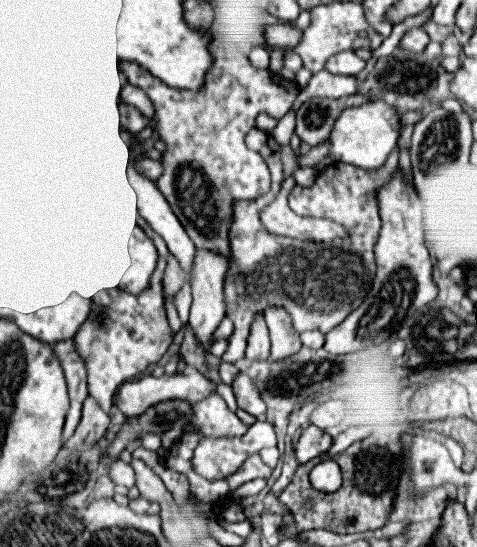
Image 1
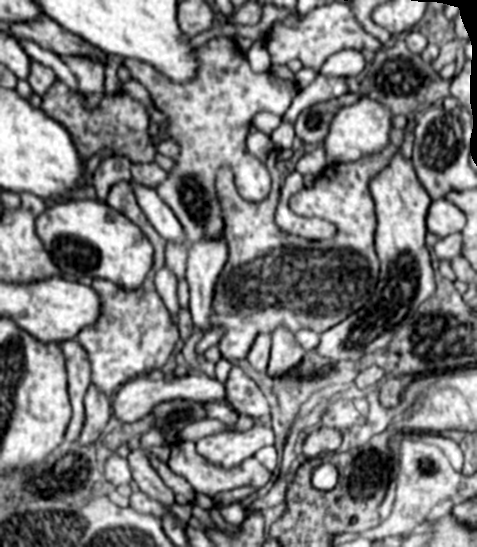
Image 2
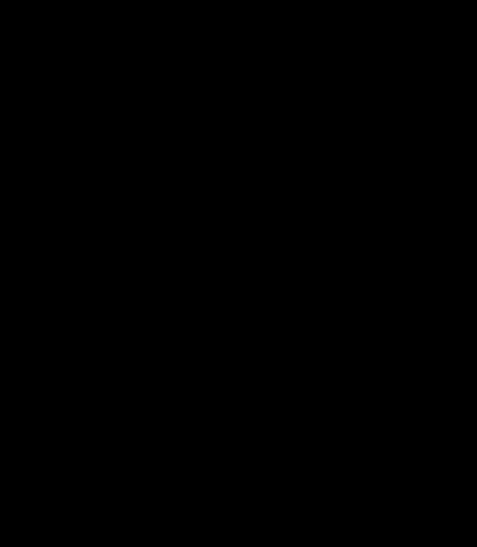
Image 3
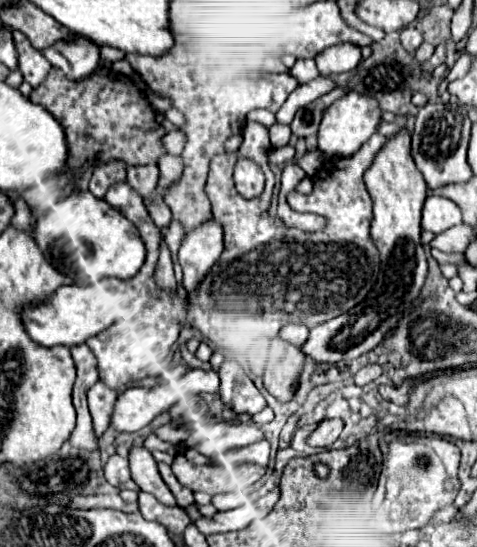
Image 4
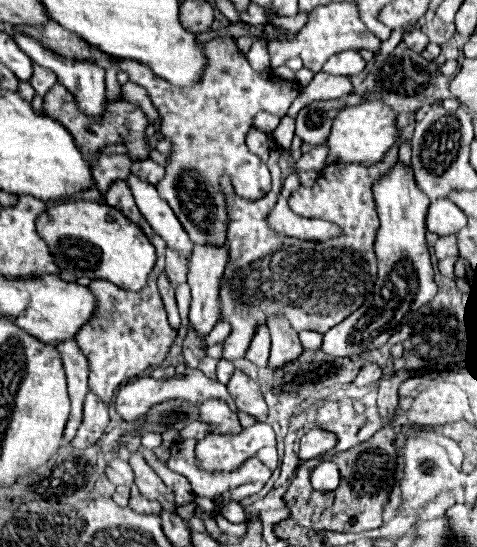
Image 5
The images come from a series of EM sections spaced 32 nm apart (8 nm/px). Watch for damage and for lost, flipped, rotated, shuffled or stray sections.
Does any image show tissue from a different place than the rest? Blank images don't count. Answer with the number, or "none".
none

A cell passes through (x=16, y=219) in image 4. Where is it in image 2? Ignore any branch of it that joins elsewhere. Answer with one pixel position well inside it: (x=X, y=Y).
(x=12, y=201)

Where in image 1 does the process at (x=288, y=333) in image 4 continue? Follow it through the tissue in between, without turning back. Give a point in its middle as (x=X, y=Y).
(x=315, y=340)

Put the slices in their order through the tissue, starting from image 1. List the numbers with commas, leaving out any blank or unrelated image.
1, 5, 2, 4

